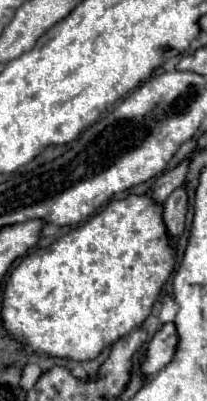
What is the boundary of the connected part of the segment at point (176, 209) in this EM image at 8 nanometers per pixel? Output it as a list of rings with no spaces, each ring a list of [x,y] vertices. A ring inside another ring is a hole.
[[[180,185],[170,193],[168,201],[164,201],[164,223],[172,237],[178,237],[184,231],[186,213],[188,213],[186,185]]]

